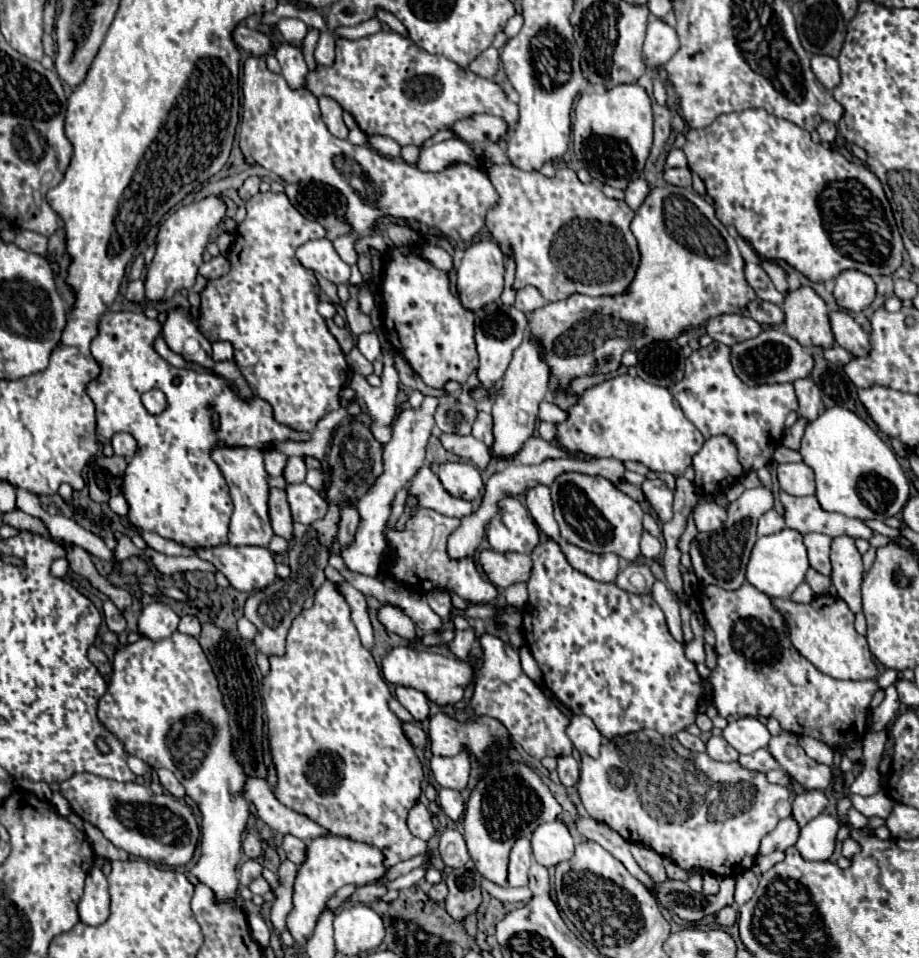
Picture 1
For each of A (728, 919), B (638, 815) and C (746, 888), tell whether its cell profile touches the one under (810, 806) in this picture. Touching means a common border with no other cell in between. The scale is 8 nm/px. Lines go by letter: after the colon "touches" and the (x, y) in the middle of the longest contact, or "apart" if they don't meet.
A: apart
B: touches (791, 805)
C: apart

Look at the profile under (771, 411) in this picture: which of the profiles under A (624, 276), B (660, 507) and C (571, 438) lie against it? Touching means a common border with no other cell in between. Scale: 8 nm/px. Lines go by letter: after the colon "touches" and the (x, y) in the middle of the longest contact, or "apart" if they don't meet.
A: apart
B: apart
C: touches (685, 414)

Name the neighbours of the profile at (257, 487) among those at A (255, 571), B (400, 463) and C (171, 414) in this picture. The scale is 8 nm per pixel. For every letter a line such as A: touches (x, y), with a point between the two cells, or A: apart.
A: touches (247, 545)
B: apart
C: touches (225, 478)

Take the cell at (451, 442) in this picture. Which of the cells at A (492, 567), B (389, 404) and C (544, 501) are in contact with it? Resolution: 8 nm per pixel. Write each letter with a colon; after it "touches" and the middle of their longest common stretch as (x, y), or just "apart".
A: apart
B: apart
C: apart

